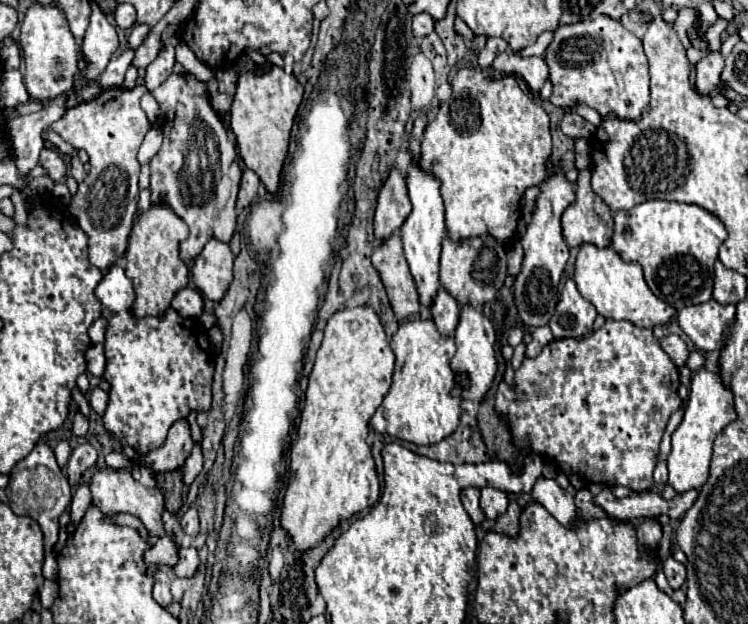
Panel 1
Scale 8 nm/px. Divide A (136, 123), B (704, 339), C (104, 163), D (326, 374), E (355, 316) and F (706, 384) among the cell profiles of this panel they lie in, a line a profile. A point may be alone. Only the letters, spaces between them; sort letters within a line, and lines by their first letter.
A C
B
D E
F

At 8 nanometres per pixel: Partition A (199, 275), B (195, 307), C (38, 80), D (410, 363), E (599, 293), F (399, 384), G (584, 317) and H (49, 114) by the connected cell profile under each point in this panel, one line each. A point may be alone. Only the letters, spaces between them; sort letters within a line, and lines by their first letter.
A
B
C
D F
E
G
H

